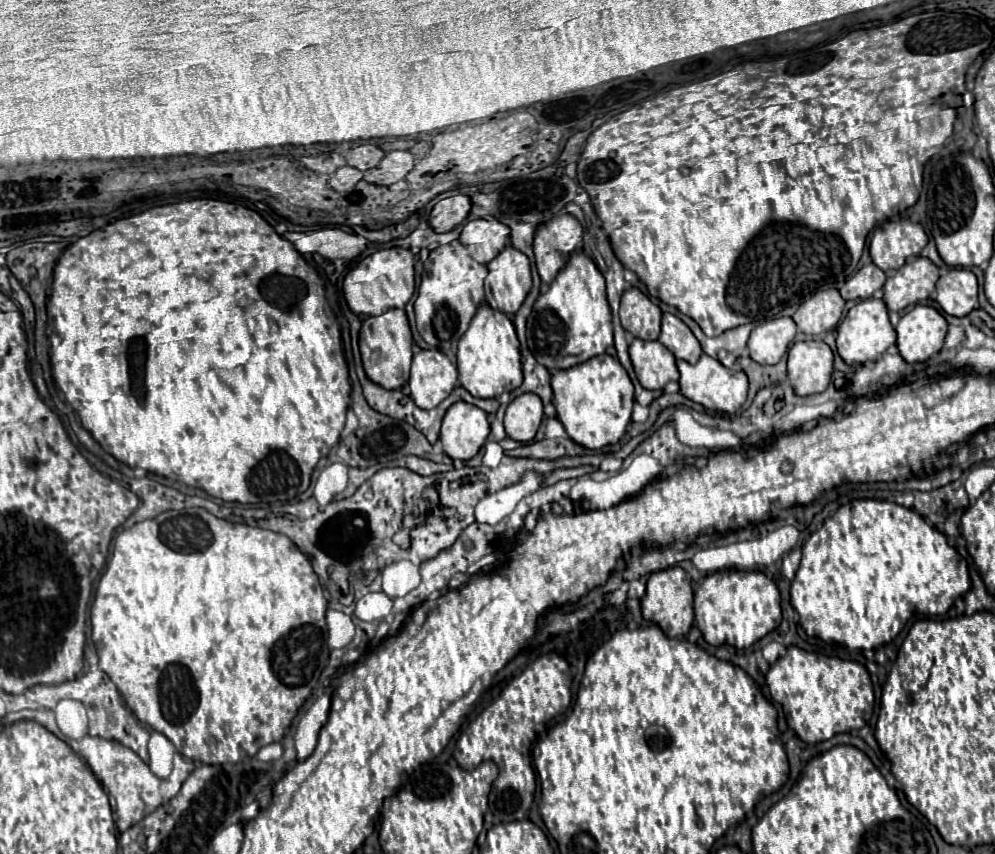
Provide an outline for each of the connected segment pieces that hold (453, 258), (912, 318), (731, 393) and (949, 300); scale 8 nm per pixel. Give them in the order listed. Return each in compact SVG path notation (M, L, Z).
M458 240L438 246L430 252L424 264L418 298L414 302L416 328L424 342L442 350L444 354L456 352L460 336L466 332L478 306L484 302L484 278L488 268L478 264Z
M916 304L896 324L896 344L902 358L910 364L926 362L928 358L940 352L946 330L948 322L936 308Z
M702 354L696 364L686 364L684 360L678 360L678 370L680 370L680 392L686 398L690 398L692 402L698 402L708 410L734 414L746 400L746 394L748 394L746 374L744 372L734 372L734 370L722 366L712 356Z
M966 268L950 270L936 282L936 302L946 314L966 316L978 308L978 282Z

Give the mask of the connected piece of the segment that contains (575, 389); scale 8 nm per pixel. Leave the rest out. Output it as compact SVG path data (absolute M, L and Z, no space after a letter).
M600 354L586 360L586 364L576 364L574 368L556 372L552 376L552 390L558 420L576 444L598 450L616 444L624 436L632 416L634 386L622 364L610 354Z

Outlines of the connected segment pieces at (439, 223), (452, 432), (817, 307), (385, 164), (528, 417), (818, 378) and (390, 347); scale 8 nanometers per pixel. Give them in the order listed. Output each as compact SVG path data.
M464 194L444 198L432 208L428 224L434 232L450 232L460 222L466 220L466 216L470 212L470 206L472 206L470 198L464 196Z
M456 402L444 414L440 442L452 460L470 460L484 446L488 434L488 414L474 404Z
M836 288L820 290L812 294L806 302L800 304L798 312L794 312L792 320L796 326L810 336L818 336L822 332L832 330L838 320L842 318L844 310L844 298Z
M394 150L394 152L388 152L376 168L366 170L364 180L370 184L390 186L398 180L404 180L404 176L414 168L414 164L416 164L416 160L410 152Z
M532 392L520 394L506 408L506 416L504 416L506 434L512 440L526 444L536 436L542 424L542 418L544 418L542 400Z
M794 342L788 352L788 378L798 396L824 392L832 378L834 354L826 342Z
M392 308L380 316L368 316L360 328L360 354L366 376L374 380L374 384L382 388L402 388L410 378L410 364L412 364L412 332L408 326L408 318L404 310Z

